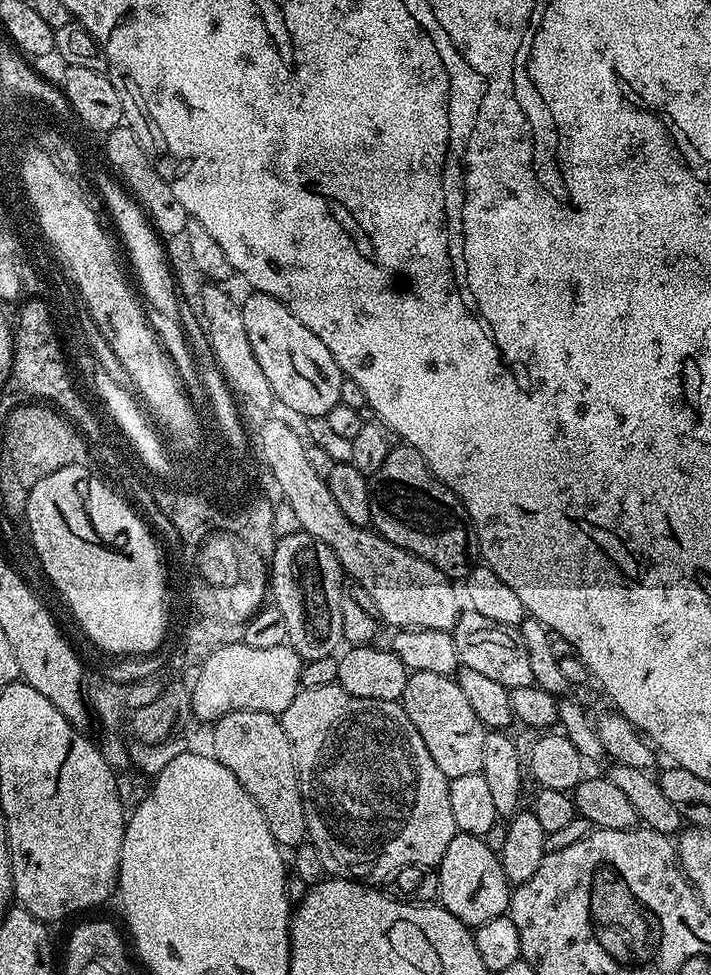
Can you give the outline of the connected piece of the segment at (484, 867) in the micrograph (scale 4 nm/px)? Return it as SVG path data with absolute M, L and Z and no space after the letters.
M458 834L446 846L446 854L438 865L440 873L439 903L454 918L469 926L479 926L508 911L510 885L500 865L500 857L479 836Z

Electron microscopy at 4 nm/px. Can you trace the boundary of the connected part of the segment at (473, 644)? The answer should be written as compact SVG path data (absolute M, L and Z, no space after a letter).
M464 610L450 631L463 667L478 670L478 674L483 674L493 682L502 682L502 686L509 690L534 683L534 670L530 670L530 654L526 654L526 646L513 629L503 628L498 622L490 622L490 618L477 612Z

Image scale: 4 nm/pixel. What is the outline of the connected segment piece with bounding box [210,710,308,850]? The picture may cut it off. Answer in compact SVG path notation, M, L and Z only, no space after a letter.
M238 710L228 712L211 725L212 748L210 754L254 798L270 834L284 850L295 850L305 843L308 835L306 814L302 806L300 783L296 773L296 763L290 742L280 725L280 716L271 716L258 710Z

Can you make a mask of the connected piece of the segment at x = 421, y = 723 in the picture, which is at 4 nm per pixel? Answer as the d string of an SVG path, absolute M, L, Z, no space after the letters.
M412 672L406 682L402 703L414 730L422 734L434 766L442 770L449 780L463 778L465 774L482 772L482 748L486 729L484 723L474 714L474 706L466 699L466 694L456 685L452 676Z

